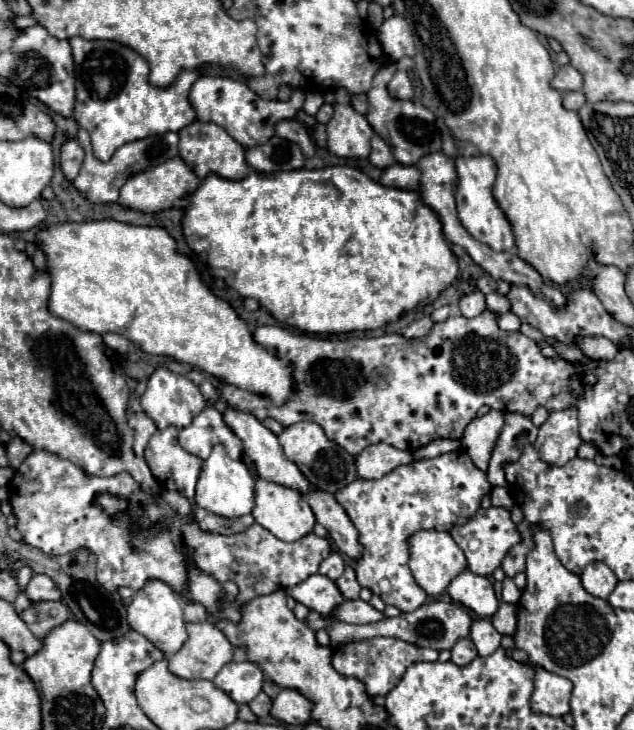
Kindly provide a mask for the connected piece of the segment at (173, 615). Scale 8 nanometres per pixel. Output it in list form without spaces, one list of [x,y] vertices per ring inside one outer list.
[[[148,581],[142,589],[136,591],[132,603],[128,605],[128,623],[134,631],[142,633],[148,641],[152,641],[164,653],[164,657],[172,657],[188,639],[186,623],[182,619],[180,597],[164,581]]]

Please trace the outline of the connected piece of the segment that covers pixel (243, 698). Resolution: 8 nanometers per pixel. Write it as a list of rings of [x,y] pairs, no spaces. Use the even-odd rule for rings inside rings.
[[[230,661],[214,677],[214,685],[224,691],[234,703],[250,703],[264,685],[264,671],[254,661]]]

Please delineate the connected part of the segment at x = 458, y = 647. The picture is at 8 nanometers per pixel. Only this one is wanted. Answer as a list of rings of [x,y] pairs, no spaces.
[[[468,637],[456,641],[456,645],[450,651],[452,651],[452,663],[456,663],[456,665],[468,665],[474,657],[478,657],[476,647]]]

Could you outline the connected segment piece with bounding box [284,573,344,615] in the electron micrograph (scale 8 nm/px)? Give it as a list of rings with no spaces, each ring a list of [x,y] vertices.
[[[320,573],[310,575],[302,583],[286,587],[284,591],[286,591],[286,595],[294,597],[298,603],[302,603],[308,609],[318,611],[322,615],[328,615],[336,605],[340,605],[344,601],[336,583]]]

